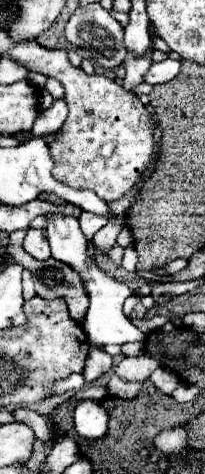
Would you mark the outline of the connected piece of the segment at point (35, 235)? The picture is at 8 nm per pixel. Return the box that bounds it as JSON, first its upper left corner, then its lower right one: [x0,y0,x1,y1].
[24,228,50,260]

